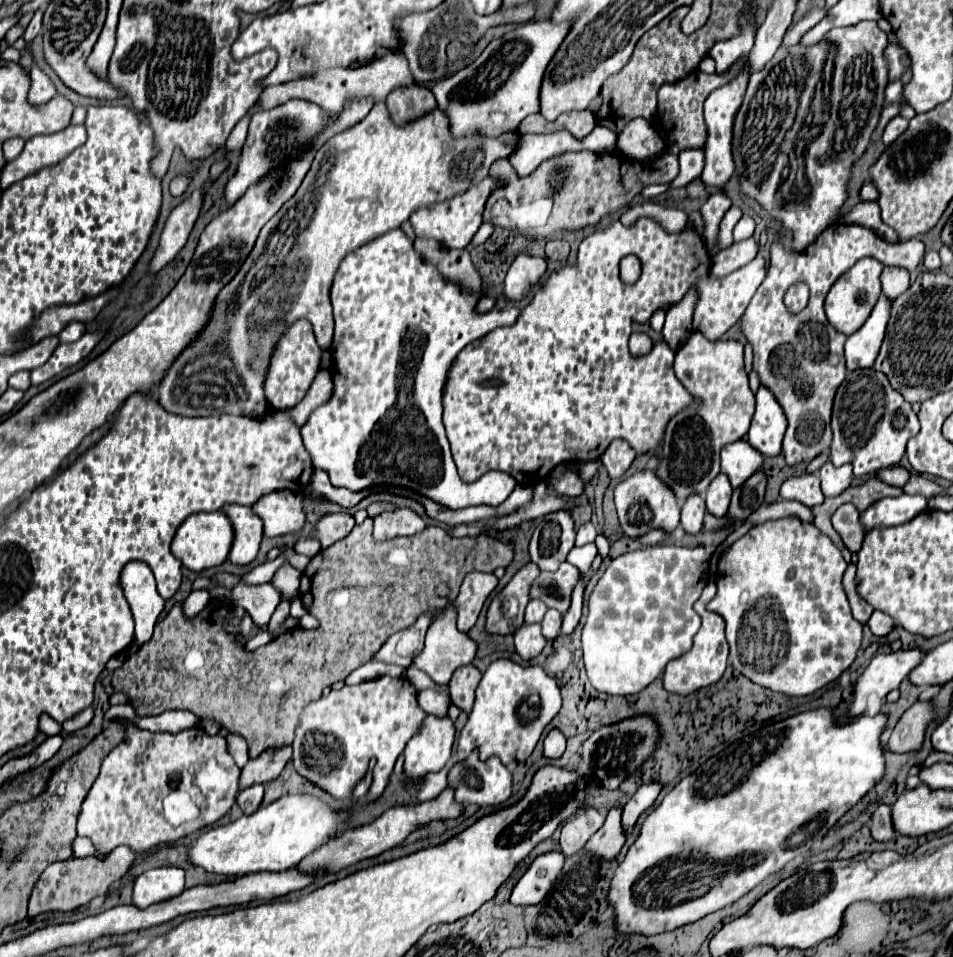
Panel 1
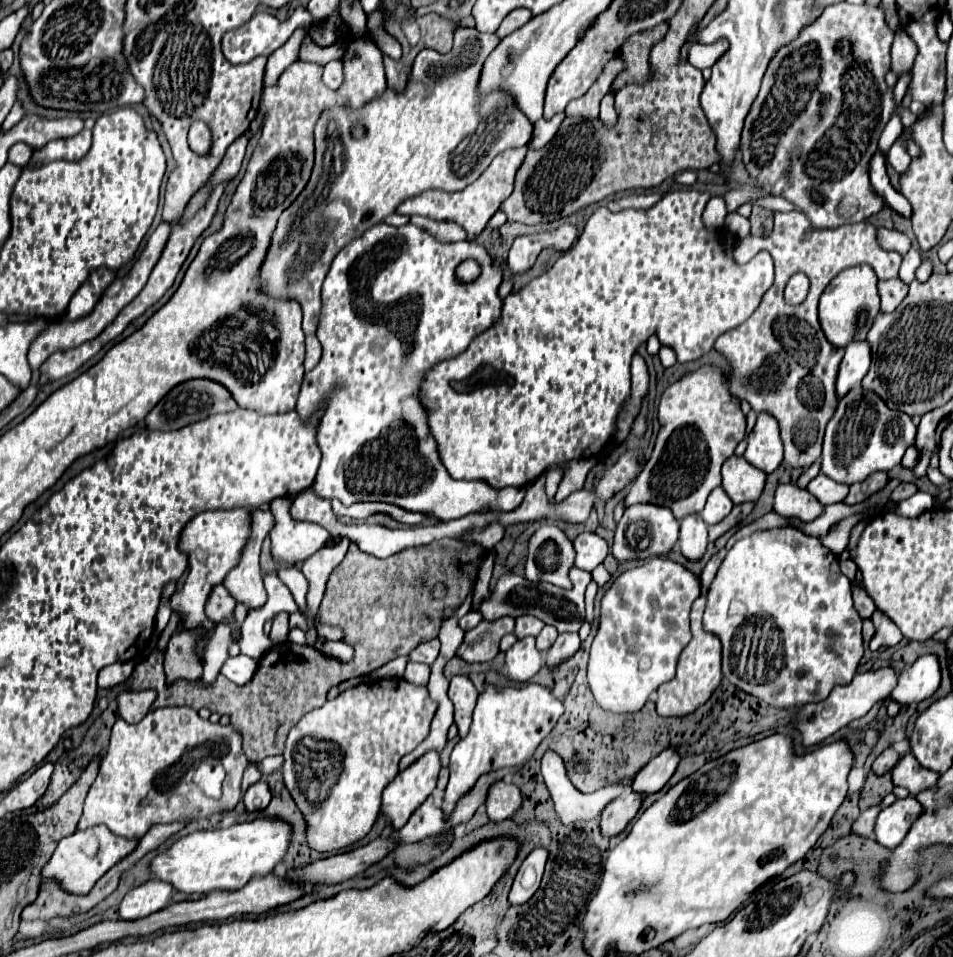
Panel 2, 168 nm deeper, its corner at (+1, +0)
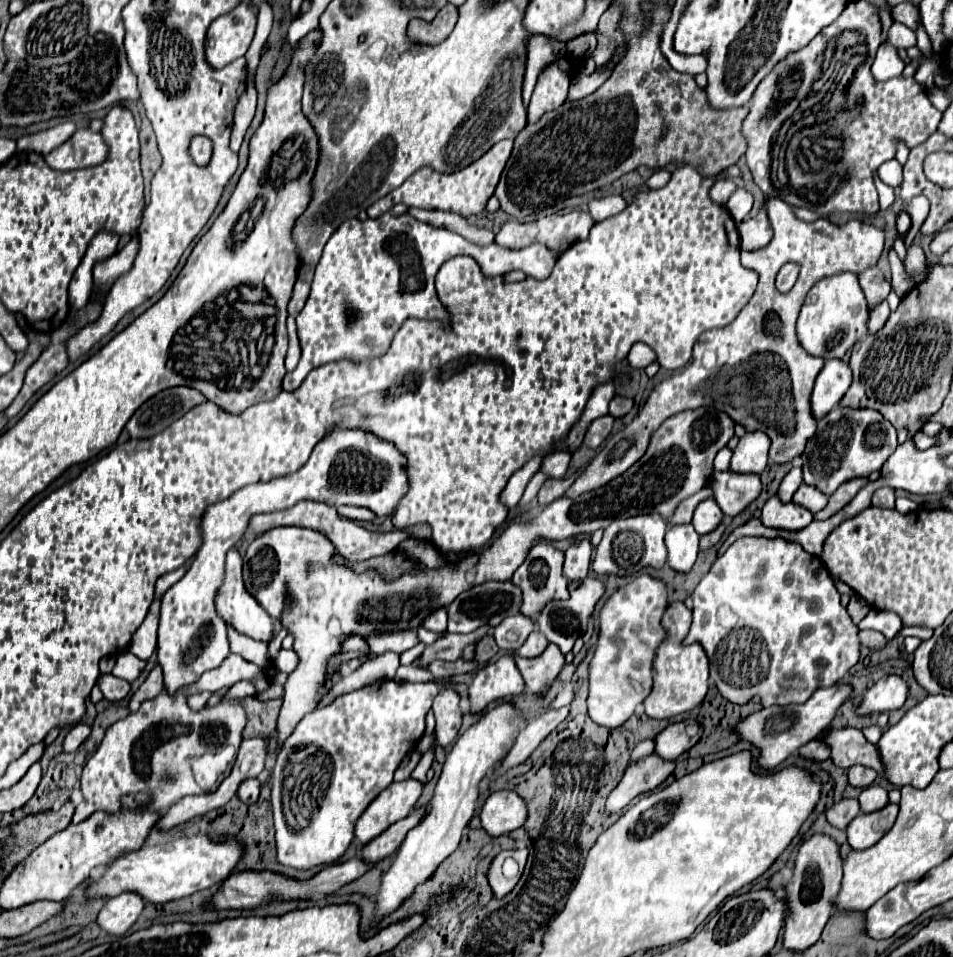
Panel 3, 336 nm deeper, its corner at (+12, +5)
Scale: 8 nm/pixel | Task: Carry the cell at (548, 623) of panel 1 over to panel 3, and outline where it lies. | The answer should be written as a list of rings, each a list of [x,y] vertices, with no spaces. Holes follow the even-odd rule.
[[[534,629],[530,633],[530,637],[526,639],[526,643],[518,649],[518,655],[532,659],[532,657],[538,657],[540,653],[544,653],[546,647],[548,647],[548,639],[538,629]]]

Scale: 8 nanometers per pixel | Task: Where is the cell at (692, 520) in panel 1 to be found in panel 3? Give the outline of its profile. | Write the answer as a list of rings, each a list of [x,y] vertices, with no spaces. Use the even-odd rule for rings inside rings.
[[[674,525],[666,533],[668,565],[678,573],[688,573],[698,555],[698,533],[692,525]]]

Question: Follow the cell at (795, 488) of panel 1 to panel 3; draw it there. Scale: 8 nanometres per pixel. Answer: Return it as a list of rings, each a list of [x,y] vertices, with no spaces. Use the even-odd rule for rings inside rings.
[[[770,497],[762,509],[762,525],[772,529],[786,529],[786,531],[800,531],[810,525],[812,513],[808,513],[800,505],[780,503],[778,497]]]

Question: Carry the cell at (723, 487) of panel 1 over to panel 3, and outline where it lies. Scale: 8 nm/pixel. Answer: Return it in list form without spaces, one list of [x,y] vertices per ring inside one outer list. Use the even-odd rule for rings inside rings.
[[[706,499],[694,511],[692,525],[694,525],[698,535],[706,535],[706,533],[712,533],[720,525],[722,519],[724,519],[724,515],[720,513],[720,507],[716,505],[716,501],[714,499],[710,499],[710,501]]]

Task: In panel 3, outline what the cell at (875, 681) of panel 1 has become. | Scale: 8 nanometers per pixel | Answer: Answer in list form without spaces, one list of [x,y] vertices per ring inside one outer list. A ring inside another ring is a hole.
[[[832,685],[828,689],[822,687],[822,689],[816,689],[816,693],[804,705],[798,703],[798,705],[788,705],[788,707],[760,709],[756,713],[750,713],[746,719],[738,721],[736,725],[732,725],[732,731],[736,733],[740,741],[750,743],[752,747],[760,751],[756,759],[758,767],[770,771],[770,769],[776,769],[782,761],[786,761],[796,749],[820,737],[848,695],[850,695],[848,685]]]

